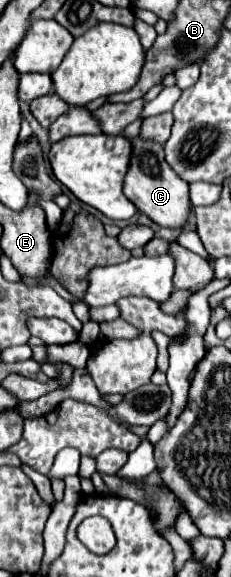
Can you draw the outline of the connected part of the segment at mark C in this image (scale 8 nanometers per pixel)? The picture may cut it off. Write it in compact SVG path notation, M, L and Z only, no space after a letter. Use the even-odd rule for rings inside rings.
M134 137L132 147L134 153L130 161L130 171L124 179L124 195L138 207L140 213L148 215L156 225L168 229L182 229L192 213L188 183L184 183L166 163L160 143Z

